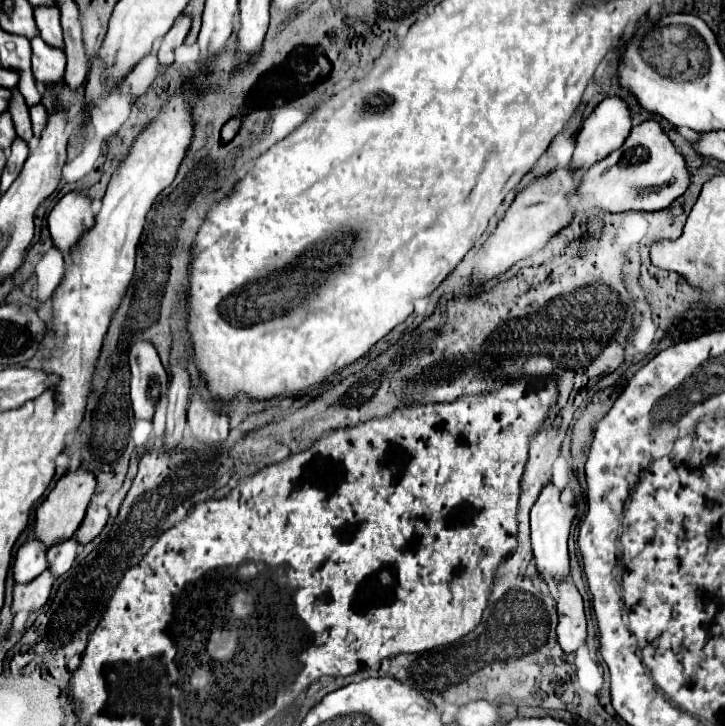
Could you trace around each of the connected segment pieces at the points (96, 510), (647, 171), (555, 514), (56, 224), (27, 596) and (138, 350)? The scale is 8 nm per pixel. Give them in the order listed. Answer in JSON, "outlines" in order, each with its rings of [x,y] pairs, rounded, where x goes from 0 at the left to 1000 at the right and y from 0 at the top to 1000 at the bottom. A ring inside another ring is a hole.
{"outlines":[[[[130,690],[121,696],[121,704],[116,709],[116,720],[113,726],[105,731],[105,742],[110,742],[110,751],[119,751],[124,745],[130,745],[135,740],[135,734],[141,731],[141,726],[146,723],[146,715],[149,715],[149,704],[146,698],[138,698],[132,696]]],[[[888,167],[872,175],[861,200],[836,219],[817,227],[797,255],[797,271],[817,271],[828,291],[910,291],[935,274],[952,255],[943,216],[930,205],[905,167]]],[[[756,665],[748,676],[742,690],[737,693],[734,704],[731,704],[731,720],[734,720],[734,756],[737,756],[737,767],[739,767],[739,778],[745,792],[761,806],[767,800],[775,800],[783,795],[786,789],[786,778],[783,778],[783,737],[786,737],[786,723],[797,707],[797,698],[792,693],[775,693],[772,690],[775,674],[770,674],[767,668]]],[[[113,263],[91,266],[66,296],[66,313],[74,329],[74,337],[86,348],[94,348],[105,340],[116,318],[130,310],[127,274]]],[[[61,787],[58,792],[52,792],[44,803],[36,803],[36,806],[22,806],[19,809],[19,828],[17,828],[17,847],[28,844],[28,842],[50,842],[55,839],[66,822],[69,822],[69,811],[72,811],[72,803],[74,803],[74,795]]],[[[204,470],[179,478],[179,547],[188,577],[210,580],[215,558],[229,539],[232,517],[221,500],[215,481]]]]}

